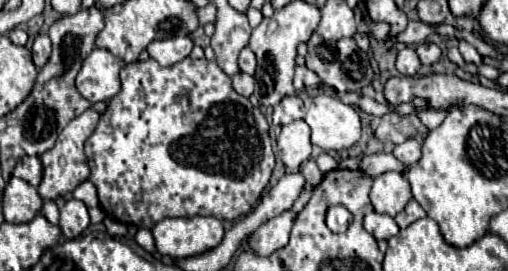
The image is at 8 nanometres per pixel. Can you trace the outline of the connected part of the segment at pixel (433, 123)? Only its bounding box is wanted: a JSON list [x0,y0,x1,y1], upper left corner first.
[416,104,458,130]

